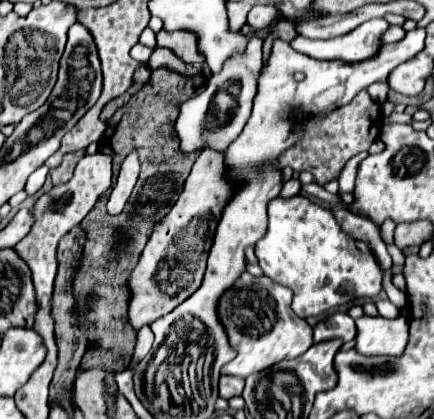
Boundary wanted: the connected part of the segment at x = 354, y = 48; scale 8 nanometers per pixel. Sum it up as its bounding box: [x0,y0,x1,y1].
[290,18,388,62]

